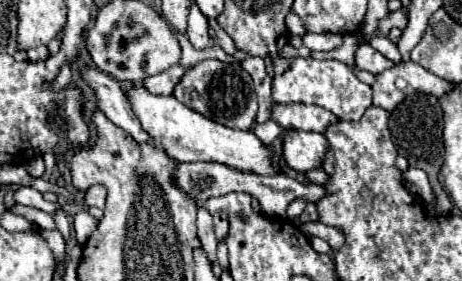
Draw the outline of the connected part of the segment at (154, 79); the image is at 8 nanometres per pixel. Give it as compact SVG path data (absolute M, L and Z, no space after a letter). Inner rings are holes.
M172 65L166 71L146 77L142 81L142 85L152 93L152 95L172 95L172 89L176 87L176 81L180 81L180 77L186 73L184 67L180 65Z

